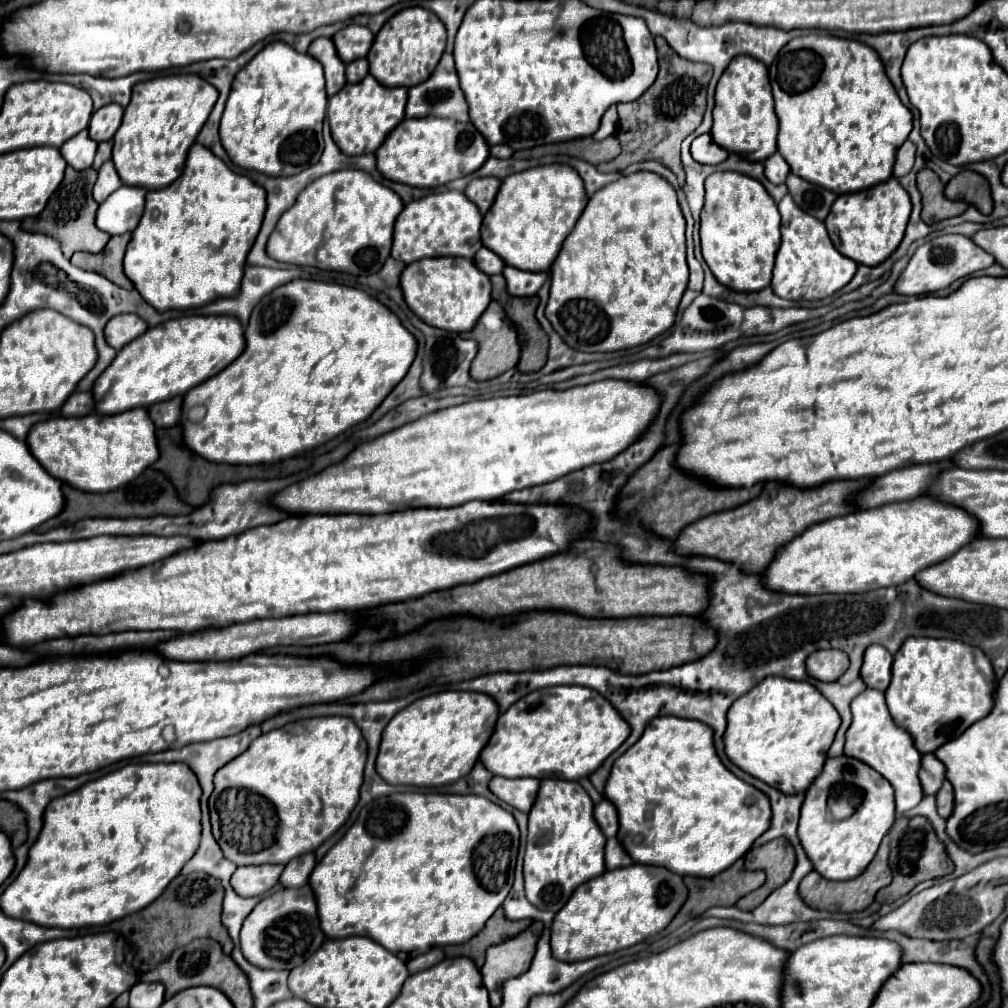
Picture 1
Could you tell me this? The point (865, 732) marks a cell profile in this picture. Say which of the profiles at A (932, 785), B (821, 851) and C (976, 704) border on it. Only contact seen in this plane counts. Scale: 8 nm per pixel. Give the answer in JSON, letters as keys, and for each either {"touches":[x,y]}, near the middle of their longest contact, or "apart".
{"A":{"touches":[918,776]},"B":{"touches":[883,778]},"C":{"touches":[900,726]}}

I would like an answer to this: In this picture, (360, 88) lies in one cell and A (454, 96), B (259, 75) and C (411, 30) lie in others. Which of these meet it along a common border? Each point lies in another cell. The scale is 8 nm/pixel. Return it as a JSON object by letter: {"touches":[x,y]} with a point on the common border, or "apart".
{"A":{"touches":[406,102]},"B":{"touches":[326,107]},"C":{"touches":[384,84]}}

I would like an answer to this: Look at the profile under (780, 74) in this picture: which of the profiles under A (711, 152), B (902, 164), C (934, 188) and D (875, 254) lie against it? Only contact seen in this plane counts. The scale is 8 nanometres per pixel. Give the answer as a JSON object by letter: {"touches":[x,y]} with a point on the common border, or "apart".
{"A":"apart","B":{"touches":[895,157]},"C":"apart","D":{"touches":[865,188]}}

